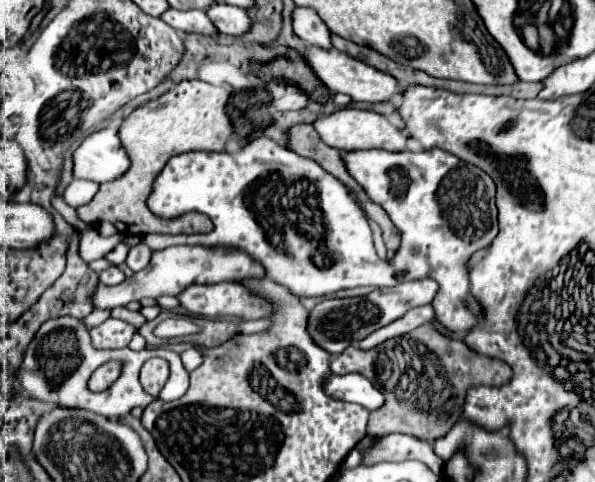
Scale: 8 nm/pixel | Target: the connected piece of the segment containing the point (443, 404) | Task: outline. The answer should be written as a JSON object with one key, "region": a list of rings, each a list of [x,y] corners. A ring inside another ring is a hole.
{"region":[[[421,325],[415,331],[389,339],[375,349],[363,351],[347,347],[341,355],[333,357],[331,373],[347,375],[361,373],[385,395],[385,405],[371,411],[367,435],[405,433],[423,441],[435,441],[457,423],[463,413],[467,389],[477,385],[501,387],[511,379],[511,369],[499,359],[477,355],[463,341],[441,335],[433,325]]]}

